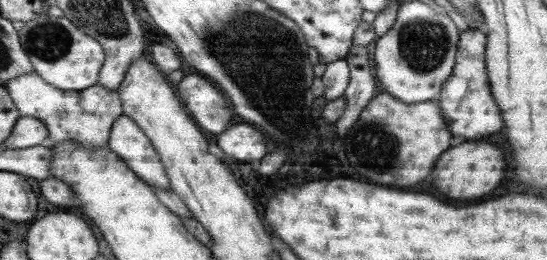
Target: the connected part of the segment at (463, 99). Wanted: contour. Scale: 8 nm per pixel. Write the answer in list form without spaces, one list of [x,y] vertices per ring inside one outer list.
[[[470,26],[468,30],[461,31],[455,71],[449,77],[448,83],[445,83],[437,100],[441,105],[441,113],[445,113],[445,121],[449,121],[449,133],[453,133],[453,137],[475,141],[501,131],[505,123],[496,98],[493,97],[492,85],[488,81],[487,47],[488,35],[477,27]]]

